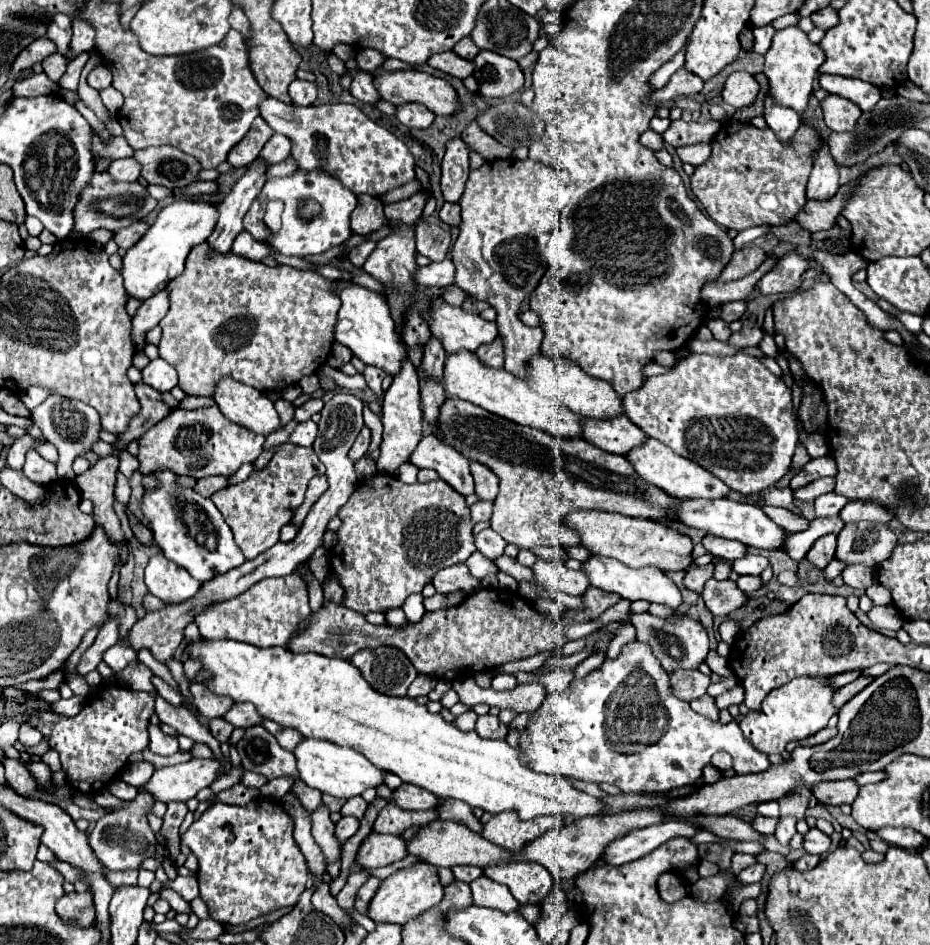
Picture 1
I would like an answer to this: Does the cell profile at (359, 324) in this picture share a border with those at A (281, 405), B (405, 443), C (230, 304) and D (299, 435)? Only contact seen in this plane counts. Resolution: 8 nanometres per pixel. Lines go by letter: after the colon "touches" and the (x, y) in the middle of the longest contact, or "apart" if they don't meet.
A: apart
B: touches (401, 367)
C: touches (337, 310)
D: apart

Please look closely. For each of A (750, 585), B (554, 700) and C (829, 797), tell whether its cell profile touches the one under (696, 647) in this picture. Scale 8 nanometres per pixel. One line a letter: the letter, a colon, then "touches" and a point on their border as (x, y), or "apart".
A: apart
B: touches (653, 653)
C: apart

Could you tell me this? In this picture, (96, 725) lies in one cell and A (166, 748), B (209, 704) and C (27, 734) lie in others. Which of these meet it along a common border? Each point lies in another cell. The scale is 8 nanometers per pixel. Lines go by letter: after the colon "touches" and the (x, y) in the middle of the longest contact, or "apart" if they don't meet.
A: touches (148, 735)
B: apart
C: touches (35, 727)

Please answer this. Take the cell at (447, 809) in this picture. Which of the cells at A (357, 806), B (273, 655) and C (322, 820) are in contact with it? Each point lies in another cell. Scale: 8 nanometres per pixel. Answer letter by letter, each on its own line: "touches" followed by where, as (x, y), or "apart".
A: apart
B: touches (457, 800)
C: apart

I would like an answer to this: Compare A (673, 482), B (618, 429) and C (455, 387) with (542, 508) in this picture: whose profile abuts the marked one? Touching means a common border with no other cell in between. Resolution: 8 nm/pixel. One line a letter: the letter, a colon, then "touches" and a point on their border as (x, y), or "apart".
A: touches (650, 481)
B: touches (602, 449)
C: touches (513, 421)

